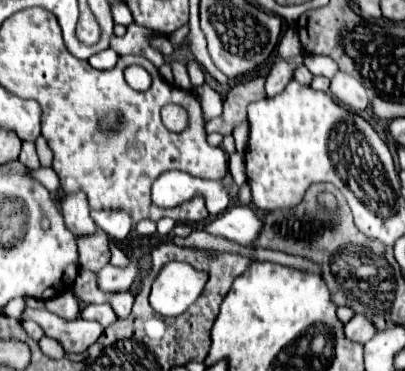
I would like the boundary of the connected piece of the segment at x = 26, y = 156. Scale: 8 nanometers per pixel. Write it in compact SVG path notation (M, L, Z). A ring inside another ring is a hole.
M24 142L24 144L22 144L20 162L22 162L26 168L32 168L32 170L38 170L38 168L40 168L40 160L38 160L34 142Z

